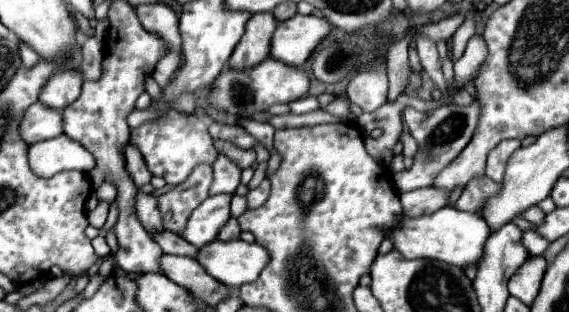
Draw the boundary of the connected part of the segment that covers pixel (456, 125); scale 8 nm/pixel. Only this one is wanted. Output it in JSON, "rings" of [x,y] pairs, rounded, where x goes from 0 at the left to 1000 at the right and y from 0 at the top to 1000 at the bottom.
{"rings":[[[833,321],[826,340],[777,340],[766,359],[756,365],[742,365],[728,346],[714,346],[710,353],[710,391],[721,417],[721,429],[728,436],[728,449],[735,455],[735,487],[728,500],[728,526],[721,545],[710,551],[696,551],[689,564],[689,596],[696,615],[721,615],[721,609],[735,609],[745,596],[759,596],[763,583],[763,558],[770,558],[777,538],[784,538],[784,526],[791,526],[826,455],[840,378],[844,378],[844,327]]]}

